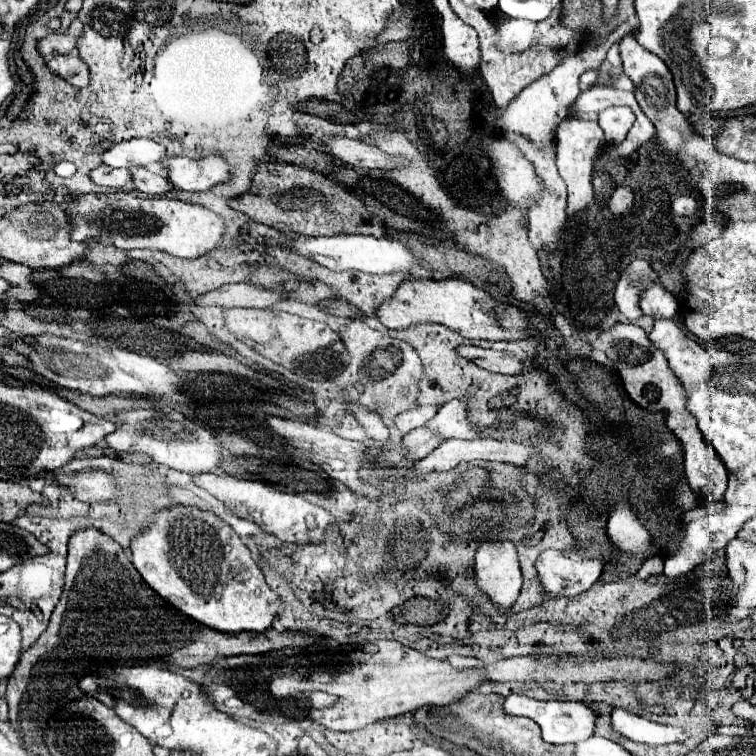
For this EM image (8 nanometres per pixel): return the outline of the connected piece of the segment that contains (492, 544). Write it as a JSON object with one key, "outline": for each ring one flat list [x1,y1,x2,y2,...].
{"outline":[[482,541,476,551,476,585,480,593,484,593,500,613,506,613,518,599,522,589,522,571,518,565,518,553,512,541]]}

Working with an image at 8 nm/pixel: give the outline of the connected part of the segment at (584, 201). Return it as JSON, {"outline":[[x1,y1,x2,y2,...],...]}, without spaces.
{"outline":[[568,117,560,123,558,135,556,135,556,163,558,171,568,187,568,207,566,213,568,217,578,217,588,205,592,205,594,199,594,189,592,189,592,161,600,151,600,145,604,145,604,135,602,129,598,127,596,121,586,121,586,119,576,119]]}

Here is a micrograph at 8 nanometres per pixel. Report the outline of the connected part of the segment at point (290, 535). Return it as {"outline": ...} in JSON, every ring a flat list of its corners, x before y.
{"outline":[[202,473,194,477,194,483,202,489,206,489,210,495,220,499,234,515,248,519,262,527,266,533,276,535,282,541,304,545,304,543,318,543,324,537,324,529,332,523,332,515,308,501,304,501,300,495,278,491,270,485,264,485,260,481,252,479,240,479,230,475,214,475,214,473]]}

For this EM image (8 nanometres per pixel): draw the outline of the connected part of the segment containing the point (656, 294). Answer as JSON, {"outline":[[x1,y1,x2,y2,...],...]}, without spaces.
{"outline":[[652,283,642,289,640,309,652,319,674,319,678,313,678,301,660,283]]}

